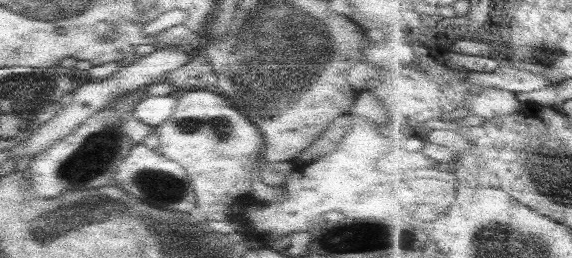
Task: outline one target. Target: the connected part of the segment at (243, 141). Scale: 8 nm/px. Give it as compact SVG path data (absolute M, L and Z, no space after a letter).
M216 89L181 93L175 104L173 115L159 125L160 146L158 149L162 155L176 161L186 169L196 194L196 209L205 217L204 221L227 221L233 216L232 205L237 199L241 197L251 199L251 172L260 161L257 159L259 149L263 149L261 147L263 133L259 129L255 123L251 123L251 119L247 119L235 107L230 99Z

